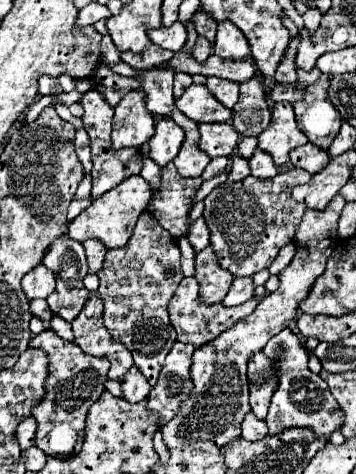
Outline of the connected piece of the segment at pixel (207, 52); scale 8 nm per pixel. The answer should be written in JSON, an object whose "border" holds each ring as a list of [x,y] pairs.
{"border":[[[197,38],[197,46],[195,46],[195,50],[193,50],[193,58],[201,64],[201,62],[205,62],[209,56],[211,56],[211,42],[207,40],[207,38]]]}

